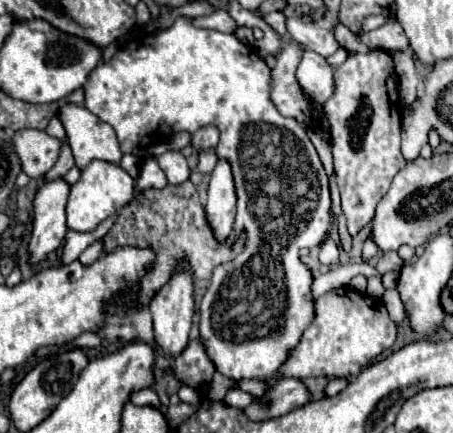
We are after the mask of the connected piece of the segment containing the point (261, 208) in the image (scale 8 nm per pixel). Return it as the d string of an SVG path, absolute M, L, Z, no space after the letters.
M178 16L174 20L174 24L170 28L164 30L164 38L160 40L146 40L140 44L134 44L130 48L122 48L118 50L112 60L108 64L98 64L86 84L86 100L84 106L94 112L102 122L110 124L118 136L120 142L120 150L122 154L130 154L134 148L146 148L150 144L156 142L164 142L168 136L176 134L176 132L196 132L204 126L216 126L220 130L220 144L216 146L216 156L220 160L228 160L232 166L232 176L234 176L234 186L236 186L236 198L238 198L238 212L236 212L236 220L234 220L234 238L238 240L242 234L244 238L244 248L242 252L232 260L232 262L224 262L220 266L216 266L216 270L212 272L212 282L200 302L200 340L204 344L204 350L208 354L208 358L212 358L216 370L220 374L224 374L226 378L258 378L264 380L266 384L270 384L270 380L278 378L278 370L280 366L286 362L290 350L294 350L300 344L302 332L312 324L312 318L316 316L316 306L314 306L314 296L312 296L312 270L300 260L300 248L304 246L318 246L322 244L328 228L330 228L330 192L328 192L328 176L324 172L324 166L306 134L304 128L298 126L296 120L282 116L276 106L270 100L270 68L266 66L266 62L256 54L256 50L252 48L248 54L248 46L244 42L240 42L234 34L224 34L218 30L208 30L208 28L196 28L192 24L190 16Z

